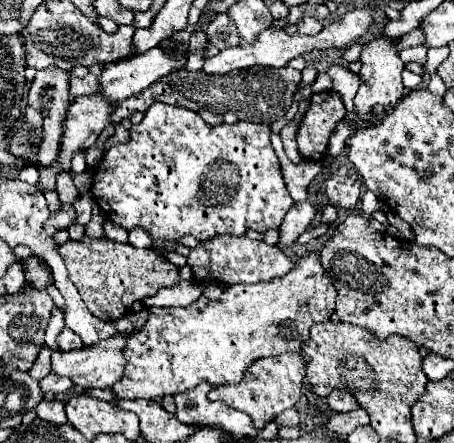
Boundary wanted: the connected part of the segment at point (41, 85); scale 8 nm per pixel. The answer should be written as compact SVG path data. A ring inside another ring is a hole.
M48 67L36 73L36 79L30 87L28 105L32 105L36 111L44 115L42 145L36 151L38 163L42 165L50 165L60 149L60 125L70 105L68 77L70 73L62 73L62 69Z

